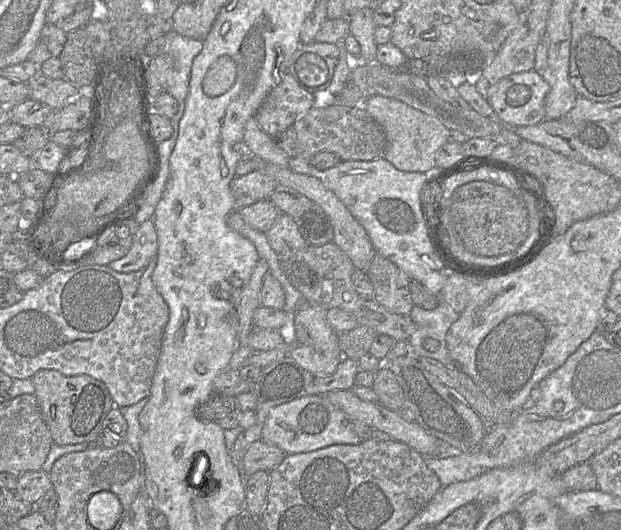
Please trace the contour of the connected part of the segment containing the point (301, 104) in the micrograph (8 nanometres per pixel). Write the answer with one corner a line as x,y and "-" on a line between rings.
279,72
279,81
267,94
254,117
259,127
274,136
291,127
314,107
314,95
302,88
288,72

